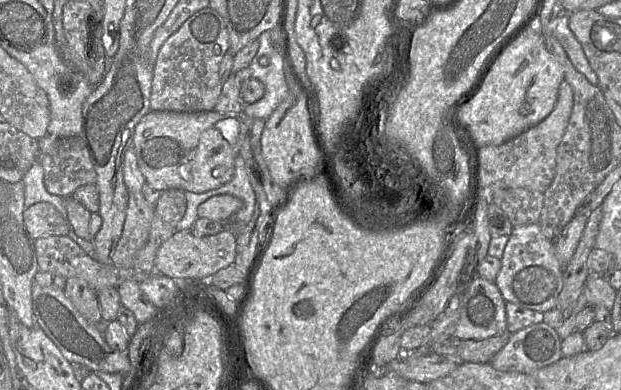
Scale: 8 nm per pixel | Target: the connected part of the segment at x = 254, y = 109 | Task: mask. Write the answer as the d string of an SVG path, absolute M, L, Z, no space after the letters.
M264 31L258 39L260 46L249 67L251 77L264 84L265 93L257 102L245 104L242 112L252 119L267 120L288 96L288 84L285 80L283 57L272 46L270 31Z

